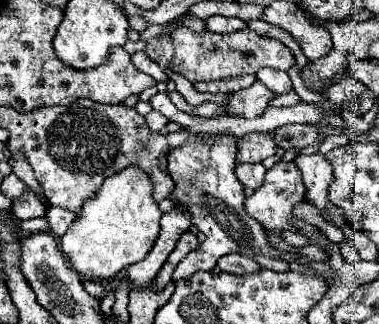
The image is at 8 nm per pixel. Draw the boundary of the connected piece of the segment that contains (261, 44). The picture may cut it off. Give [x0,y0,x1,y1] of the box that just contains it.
[170,28,296,82]

